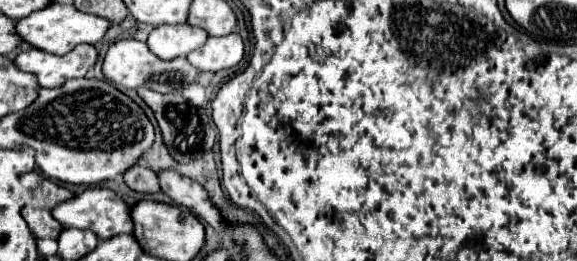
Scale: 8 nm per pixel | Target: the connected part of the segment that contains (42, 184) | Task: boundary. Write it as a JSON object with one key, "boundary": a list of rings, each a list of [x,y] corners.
{"boundary":[[[35,171],[25,173],[19,179],[31,191],[31,201],[21,211],[31,233],[37,239],[47,239],[47,237],[57,239],[59,233],[63,231],[63,227],[61,227],[61,223],[57,223],[53,219],[51,211],[55,205],[59,205],[67,199],[73,199],[75,195],[69,189],[45,179],[43,175],[39,175]]]}

